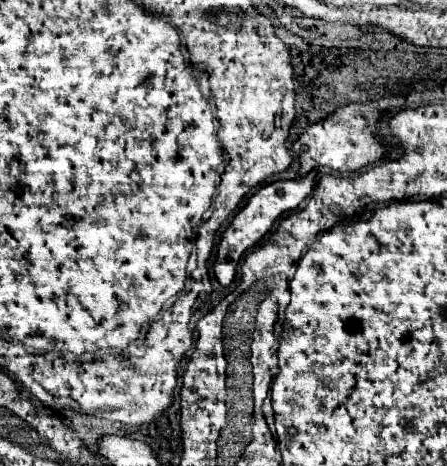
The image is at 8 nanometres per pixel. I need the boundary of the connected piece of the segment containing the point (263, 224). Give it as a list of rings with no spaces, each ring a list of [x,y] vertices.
[[[311,171],[304,179],[292,179],[292,180],[278,180],[270,185],[264,185],[260,187],[256,193],[260,195],[252,195],[246,203],[246,207],[232,219],[232,223],[228,225],[228,231],[222,233],[220,237],[220,245],[218,245],[218,259],[214,263],[214,275],[216,279],[220,281],[220,285],[230,285],[232,279],[234,279],[234,273],[236,273],[236,265],[238,265],[238,259],[242,257],[242,253],[250,247],[254,247],[272,227],[272,223],[276,221],[276,217],[280,217],[284,211],[290,211],[290,209],[296,209],[298,205],[306,197],[312,194],[315,177],[317,171]]]

